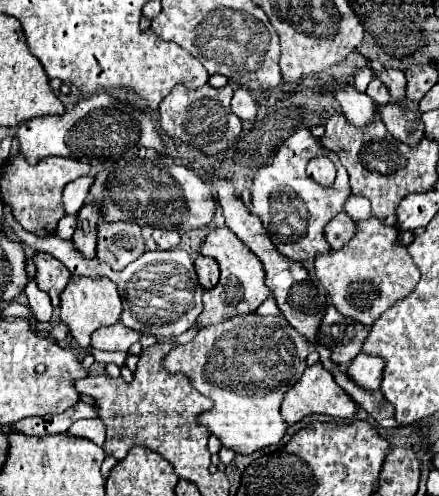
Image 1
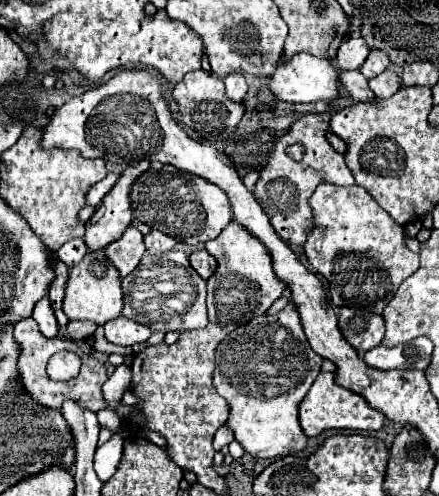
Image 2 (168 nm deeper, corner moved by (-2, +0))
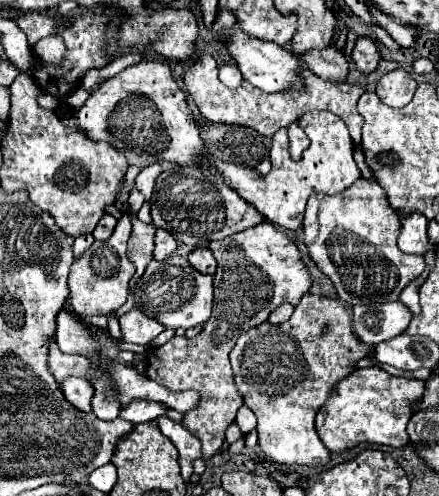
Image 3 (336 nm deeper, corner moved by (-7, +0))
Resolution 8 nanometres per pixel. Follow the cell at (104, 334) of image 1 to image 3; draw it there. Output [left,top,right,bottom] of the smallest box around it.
[119,308,165,346]

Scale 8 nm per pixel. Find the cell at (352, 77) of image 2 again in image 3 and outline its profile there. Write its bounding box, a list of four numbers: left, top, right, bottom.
[301,46,349,82]

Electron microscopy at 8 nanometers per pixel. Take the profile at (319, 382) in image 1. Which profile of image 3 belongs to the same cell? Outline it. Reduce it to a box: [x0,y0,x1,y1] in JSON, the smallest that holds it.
[315,366,421,452]

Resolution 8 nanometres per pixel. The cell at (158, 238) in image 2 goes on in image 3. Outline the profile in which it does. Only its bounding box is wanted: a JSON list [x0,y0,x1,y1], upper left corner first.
[153,230,177,260]

